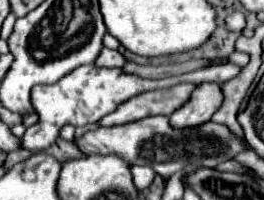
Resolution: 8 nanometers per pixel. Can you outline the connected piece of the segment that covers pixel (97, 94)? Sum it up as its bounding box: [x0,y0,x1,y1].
[21,63,241,151]

